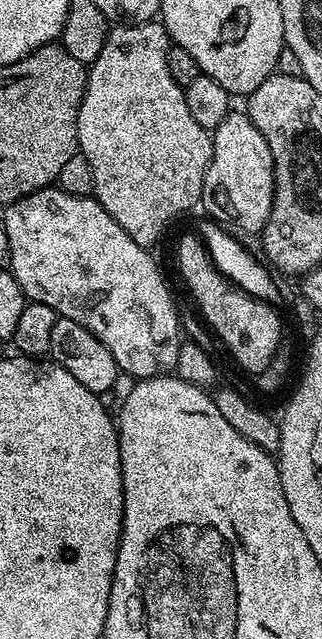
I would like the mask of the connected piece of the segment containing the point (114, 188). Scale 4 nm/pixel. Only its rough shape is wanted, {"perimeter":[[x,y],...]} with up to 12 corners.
{"perimeter":[[161,22],[111,27],[80,155],[141,248],[201,201],[211,133]]}

